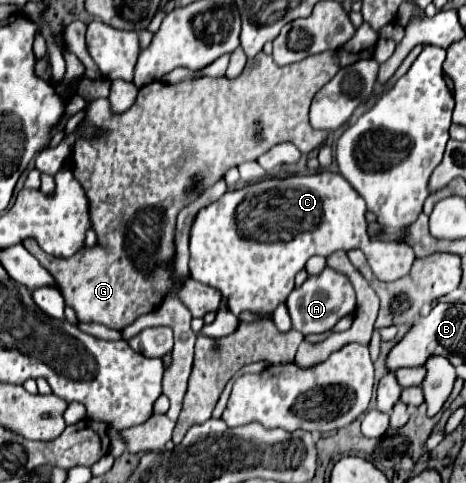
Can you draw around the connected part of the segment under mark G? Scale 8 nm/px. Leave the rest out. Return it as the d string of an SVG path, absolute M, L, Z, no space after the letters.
M239 47L231 53L227 77L203 77L199 81L179 85L155 81L139 89L137 101L125 113L115 113L108 99L91 101L85 121L97 127L99 133L93 137L83 137L83 133L77 135L73 147L73 173L89 197L91 223L99 237L99 245L95 249L75 253L75 267L71 267L69 263L61 263L61 259L43 253L35 239L27 239L23 243L25 249L55 277L55 281L59 281L59 291L63 293L65 303L75 309L79 321L101 323L123 331L143 313L157 309L157 305L161 305L175 289L175 273L169 271L169 261L173 261L175 255L175 225L179 211L195 201L205 187L223 179L231 167L239 167L243 161L257 161L277 143L289 141L303 155L319 149L327 141L329 131L311 129L307 111L313 95L331 77L335 77L339 69L341 65L335 51L309 55L299 63L277 67L273 57L265 53L247 61L243 49Z

